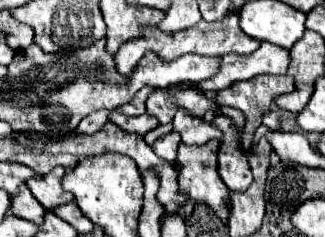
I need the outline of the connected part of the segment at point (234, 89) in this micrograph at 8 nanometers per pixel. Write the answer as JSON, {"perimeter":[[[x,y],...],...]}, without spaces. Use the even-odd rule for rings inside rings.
{"perimeter":[[[254,76],[250,80],[234,82],[230,88],[218,92],[216,102],[220,106],[236,108],[244,114],[244,138],[242,148],[248,150],[252,144],[252,136],[260,126],[262,112],[274,106],[274,98],[294,90],[294,80],[290,76]]]}

